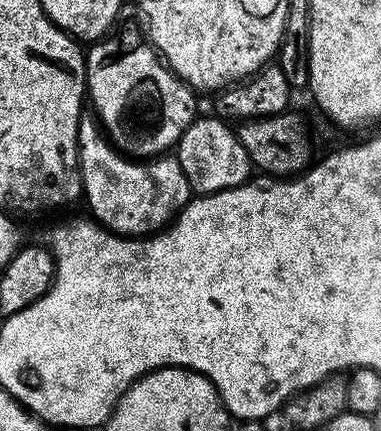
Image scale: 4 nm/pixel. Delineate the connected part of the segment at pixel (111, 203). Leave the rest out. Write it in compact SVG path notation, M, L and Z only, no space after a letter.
M95 115L80 117L78 158L80 180L84 183L82 196L85 201L88 199L88 208L93 212L95 223L118 236L143 238L153 235L175 220L193 199L190 182L175 155L164 154L147 162L129 158L112 147Z

